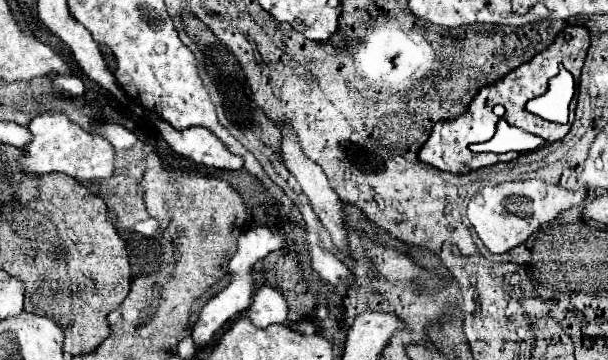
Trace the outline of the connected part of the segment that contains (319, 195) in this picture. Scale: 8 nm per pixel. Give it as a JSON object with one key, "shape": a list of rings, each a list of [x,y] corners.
{"shape":[[[281,123],[279,127],[281,127],[281,133],[283,133],[283,137],[281,137],[281,157],[283,157],[285,167],[295,175],[295,179],[297,179],[299,185],[303,187],[303,193],[309,197],[315,215],[319,217],[319,221],[323,223],[323,227],[331,233],[333,243],[339,247],[339,251],[341,251],[343,255],[349,255],[349,249],[347,249],[347,231],[345,231],[345,221],[343,221],[343,209],[341,209],[343,203],[341,203],[341,199],[339,199],[337,193],[331,189],[329,179],[327,179],[327,175],[323,173],[323,169],[303,153],[303,149],[301,149],[301,145],[299,145],[299,139],[297,139],[295,131],[291,129],[291,125],[289,125],[289,123]]]}

